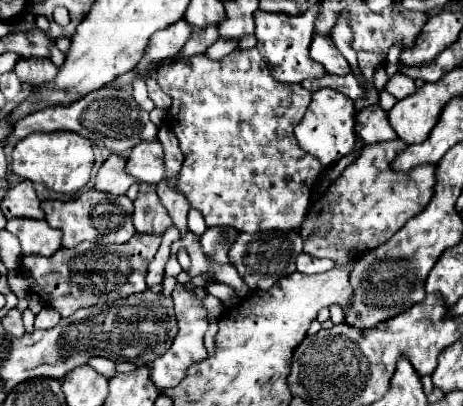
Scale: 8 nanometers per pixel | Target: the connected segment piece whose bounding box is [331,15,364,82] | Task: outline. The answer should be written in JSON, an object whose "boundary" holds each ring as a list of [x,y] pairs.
{"boundary":[[[347,15],[339,17],[337,25],[335,25],[335,27],[333,27],[333,31],[331,31],[331,39],[333,39],[335,47],[343,53],[343,57],[349,61],[349,65],[351,65],[351,69],[357,76],[358,80],[363,82],[364,78],[360,74],[358,68],[357,53],[355,53],[355,49],[351,47],[353,33],[351,33],[351,27],[349,27],[349,17],[347,17]]]}

